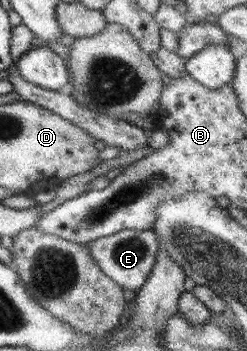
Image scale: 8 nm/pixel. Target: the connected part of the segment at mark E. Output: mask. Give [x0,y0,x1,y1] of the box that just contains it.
[89,230,157,290]

